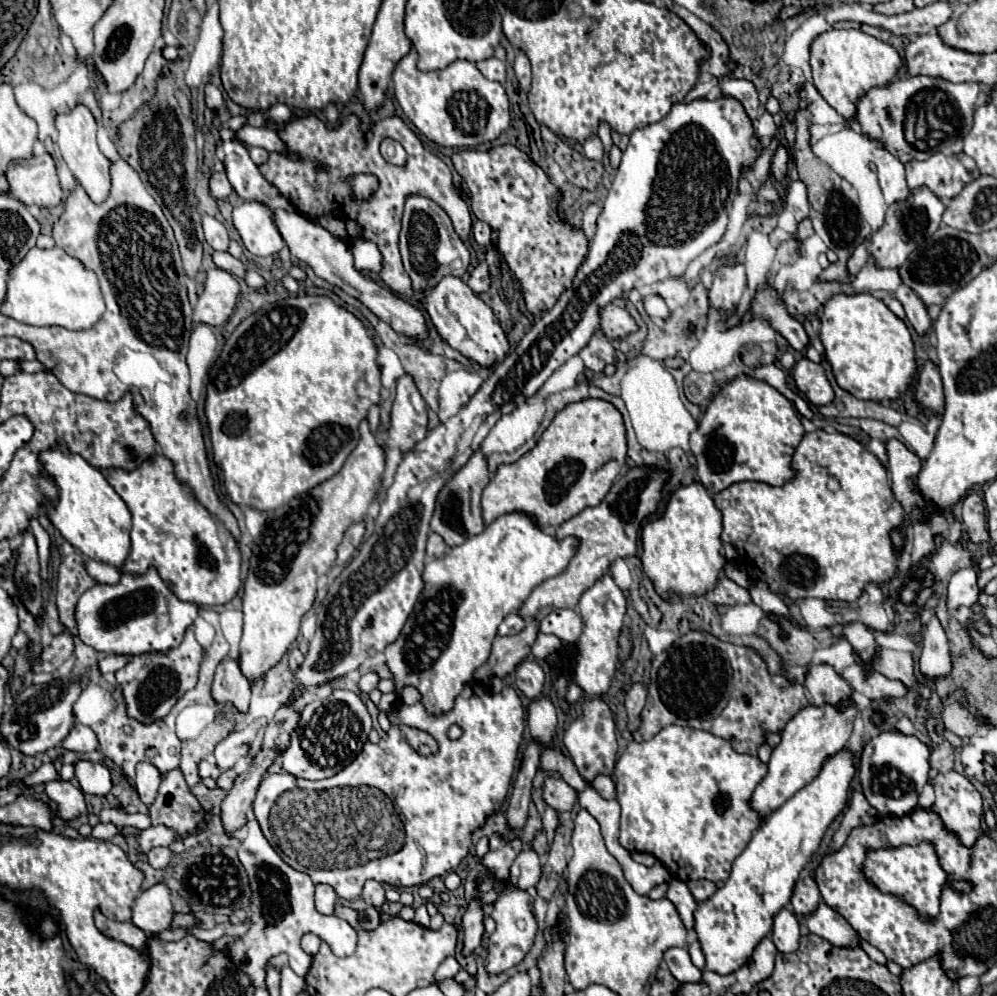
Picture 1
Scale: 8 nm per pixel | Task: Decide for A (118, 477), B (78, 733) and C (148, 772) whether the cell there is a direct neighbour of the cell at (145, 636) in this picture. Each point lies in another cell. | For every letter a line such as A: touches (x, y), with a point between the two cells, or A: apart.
A: touches (162, 582)
B: apart
C: apart

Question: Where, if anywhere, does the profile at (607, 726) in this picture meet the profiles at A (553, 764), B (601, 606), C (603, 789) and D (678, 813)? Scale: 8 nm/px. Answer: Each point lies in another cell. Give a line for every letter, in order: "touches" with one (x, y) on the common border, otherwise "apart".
A: touches (574, 766)
B: touches (592, 696)
C: touches (603, 775)
D: touches (615, 762)

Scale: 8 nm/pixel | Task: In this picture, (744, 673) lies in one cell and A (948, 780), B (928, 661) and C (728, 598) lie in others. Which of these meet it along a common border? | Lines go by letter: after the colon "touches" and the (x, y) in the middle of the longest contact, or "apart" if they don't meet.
A: apart
B: apart
C: apart

